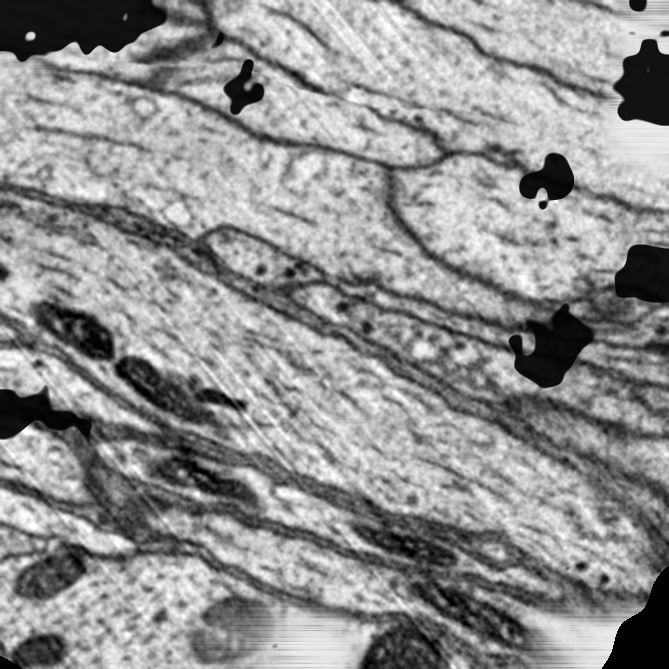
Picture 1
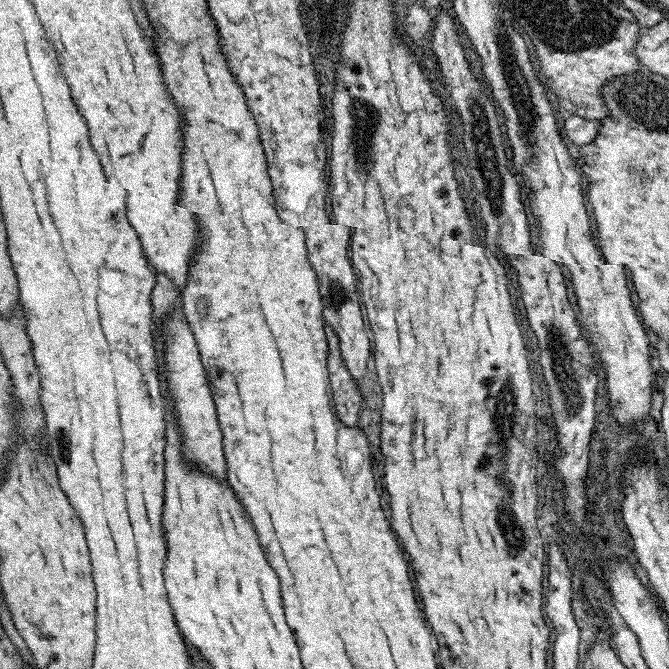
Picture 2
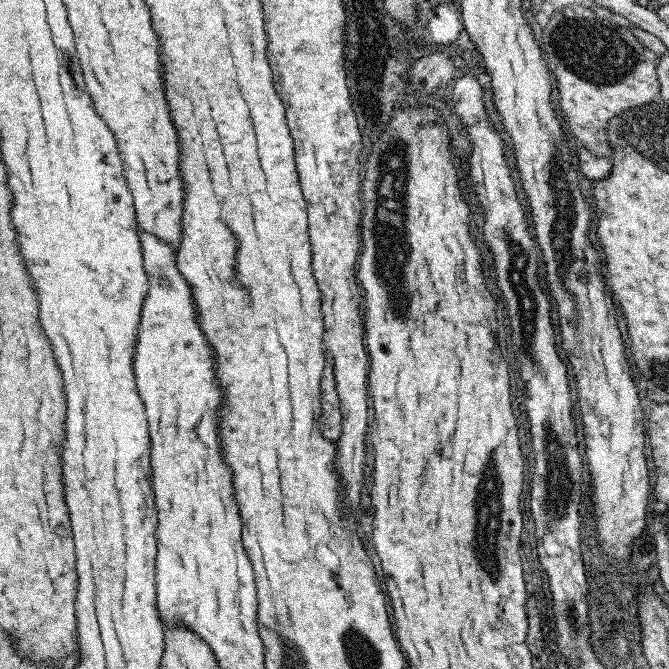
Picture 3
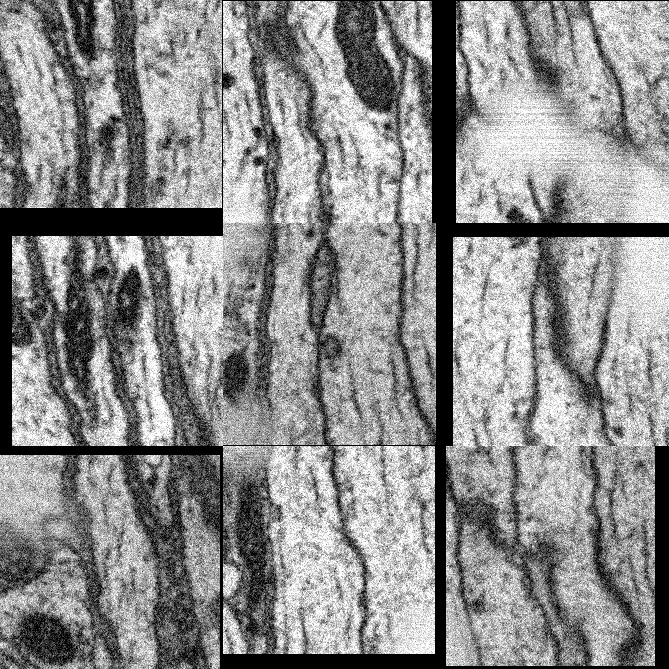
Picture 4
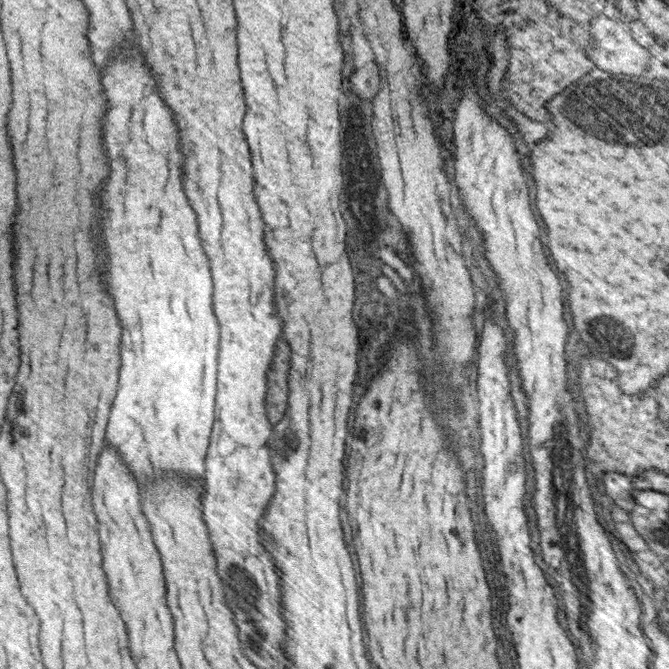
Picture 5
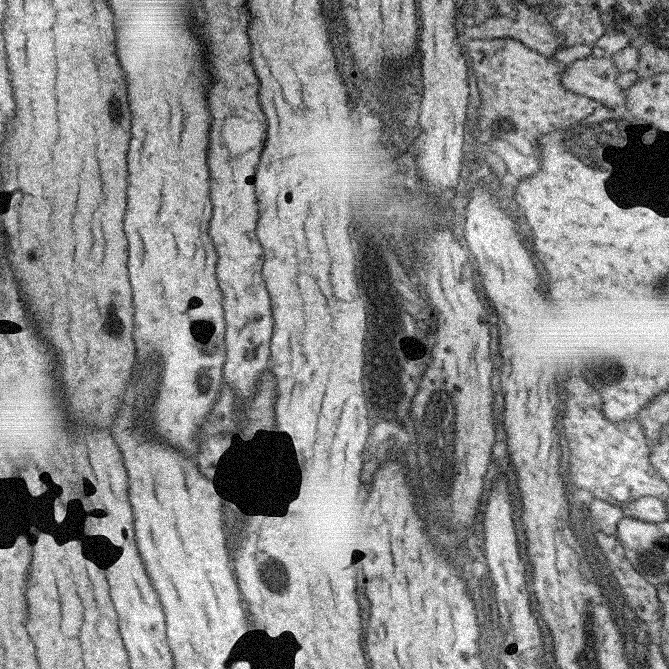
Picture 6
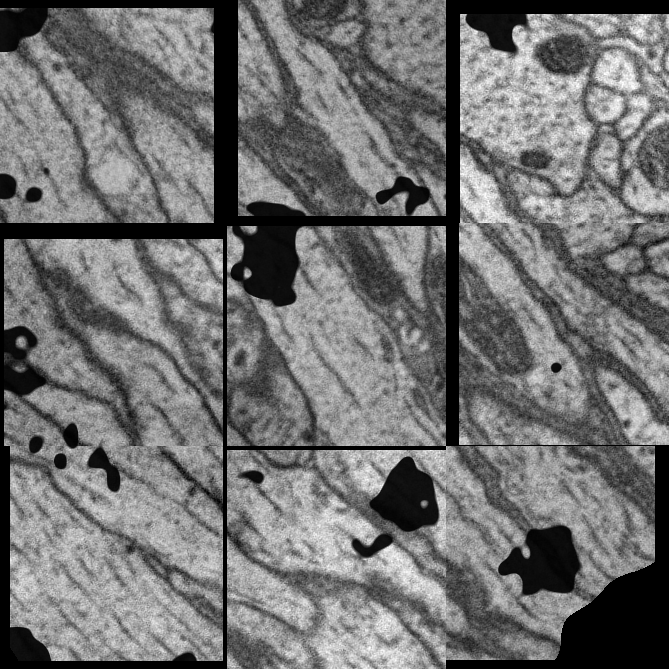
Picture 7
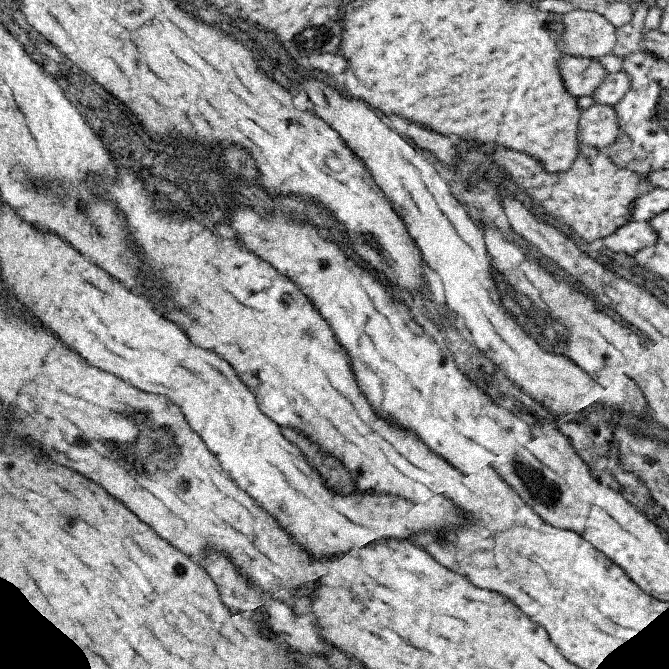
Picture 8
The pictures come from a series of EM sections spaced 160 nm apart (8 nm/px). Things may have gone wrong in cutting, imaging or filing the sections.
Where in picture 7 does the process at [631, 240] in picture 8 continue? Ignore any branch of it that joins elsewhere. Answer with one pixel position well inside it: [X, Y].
[625, 261]

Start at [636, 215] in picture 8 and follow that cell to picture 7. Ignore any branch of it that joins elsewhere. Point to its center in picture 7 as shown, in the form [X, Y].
[656, 229]

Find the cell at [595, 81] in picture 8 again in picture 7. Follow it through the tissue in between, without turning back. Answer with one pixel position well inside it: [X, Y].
[603, 107]

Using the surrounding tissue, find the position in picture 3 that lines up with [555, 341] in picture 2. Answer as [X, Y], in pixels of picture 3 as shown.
[553, 374]

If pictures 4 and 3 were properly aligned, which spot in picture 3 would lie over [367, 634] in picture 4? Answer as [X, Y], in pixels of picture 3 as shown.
[258, 40]

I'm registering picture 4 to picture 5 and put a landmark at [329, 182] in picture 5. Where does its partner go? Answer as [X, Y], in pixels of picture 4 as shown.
[279, 469]

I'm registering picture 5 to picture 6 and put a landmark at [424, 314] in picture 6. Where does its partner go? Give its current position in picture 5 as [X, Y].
[415, 277]

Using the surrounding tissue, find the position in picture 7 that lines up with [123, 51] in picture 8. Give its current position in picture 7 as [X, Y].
[99, 17]

